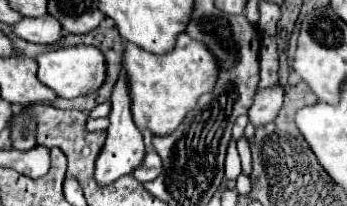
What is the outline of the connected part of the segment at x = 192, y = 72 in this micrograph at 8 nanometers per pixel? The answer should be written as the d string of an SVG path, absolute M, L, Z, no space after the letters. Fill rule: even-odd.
M186 33L176 37L176 47L170 53L156 55L148 53L138 45L126 43L122 57L122 71L128 77L128 85L142 85L142 105L134 105L134 123L142 131L150 131L156 135L166 135L166 131L174 131L182 121L182 115L198 101L200 95L214 87L214 75L218 75L218 65L210 59L210 51L202 47L202 43L190 39ZM156 107L158 107L158 123L156 123Z

